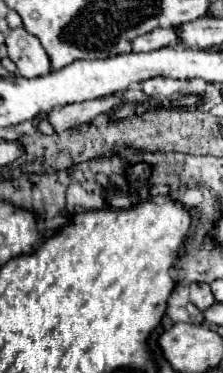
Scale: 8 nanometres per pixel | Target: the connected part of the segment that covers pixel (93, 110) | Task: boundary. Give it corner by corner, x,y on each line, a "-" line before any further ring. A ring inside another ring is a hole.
111,94
111,96
103,96
103,98
95,98
95,100
85,100
79,104
67,104
67,106
55,106
47,118
53,124
55,132
61,130
69,130
73,126
79,126
81,122
89,122
99,114
107,114
111,110
115,110
121,104
121,94

